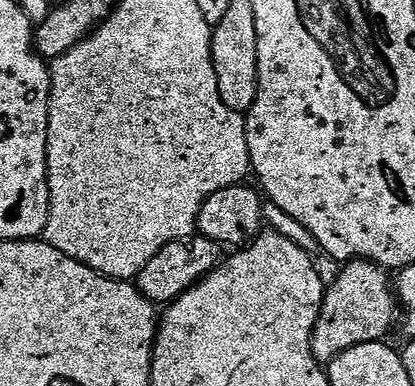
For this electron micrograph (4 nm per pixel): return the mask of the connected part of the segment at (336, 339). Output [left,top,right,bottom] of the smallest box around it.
[313,260,399,362]

